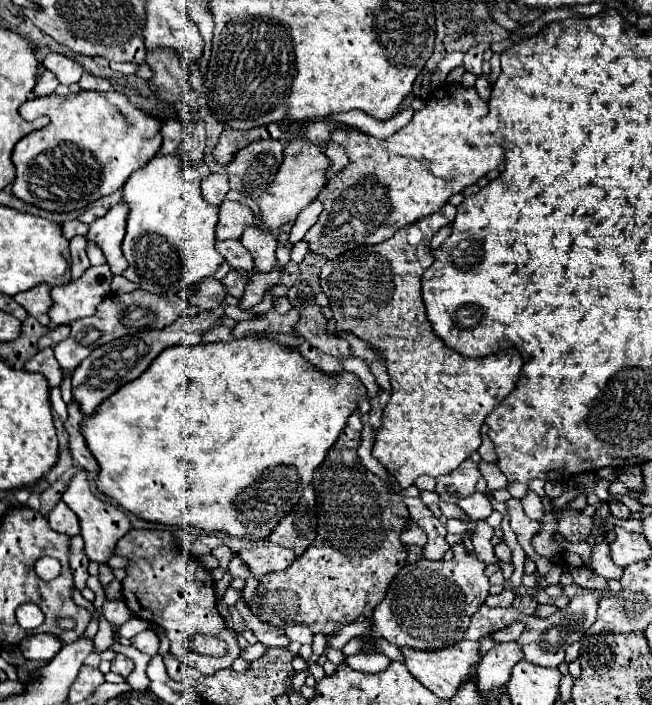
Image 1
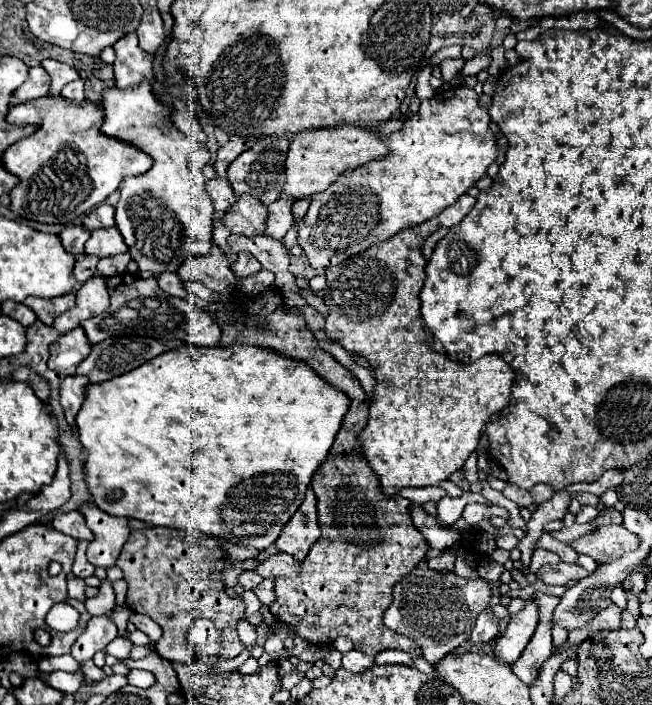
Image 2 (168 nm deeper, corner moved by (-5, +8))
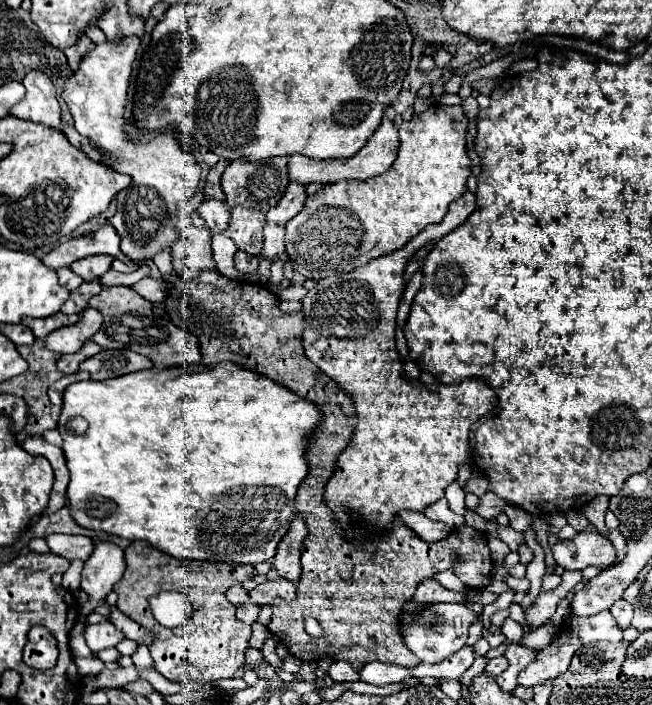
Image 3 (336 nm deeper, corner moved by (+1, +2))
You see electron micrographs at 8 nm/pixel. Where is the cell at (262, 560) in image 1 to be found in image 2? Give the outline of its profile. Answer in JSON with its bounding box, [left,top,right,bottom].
[256,553,300,579]

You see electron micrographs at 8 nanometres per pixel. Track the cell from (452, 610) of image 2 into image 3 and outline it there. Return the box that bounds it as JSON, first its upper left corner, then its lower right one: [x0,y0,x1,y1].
[400,603,478,663]

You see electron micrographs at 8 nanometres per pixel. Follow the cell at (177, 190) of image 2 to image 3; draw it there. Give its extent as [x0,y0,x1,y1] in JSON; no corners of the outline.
[62,35,202,263]

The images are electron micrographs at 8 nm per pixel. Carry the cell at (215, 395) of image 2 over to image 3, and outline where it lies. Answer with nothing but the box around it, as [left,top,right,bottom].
[58,363,322,565]

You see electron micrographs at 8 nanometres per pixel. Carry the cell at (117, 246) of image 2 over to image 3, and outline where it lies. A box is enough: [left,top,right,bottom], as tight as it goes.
[70,255,112,281]

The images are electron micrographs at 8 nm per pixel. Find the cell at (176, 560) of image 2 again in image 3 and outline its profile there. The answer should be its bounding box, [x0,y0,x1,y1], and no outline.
[114,541,256,681]

